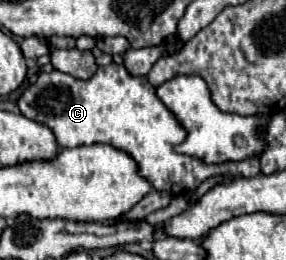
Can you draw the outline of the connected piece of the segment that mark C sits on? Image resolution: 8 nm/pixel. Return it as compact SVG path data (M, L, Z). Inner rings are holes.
M115 62L99 66L95 76L89 80L77 80L59 70L49 74L41 72L39 80L21 94L17 106L25 118L47 126L61 148L99 142L127 152L137 162L141 178L145 178L155 190L171 192L173 196L193 192L207 178L223 176L223 182L229 182L261 174L257 156L243 162L209 166L197 158L175 152L175 146L185 140L185 130L177 124L175 116L161 104L161 100L157 100L155 88L145 76L131 76Z

